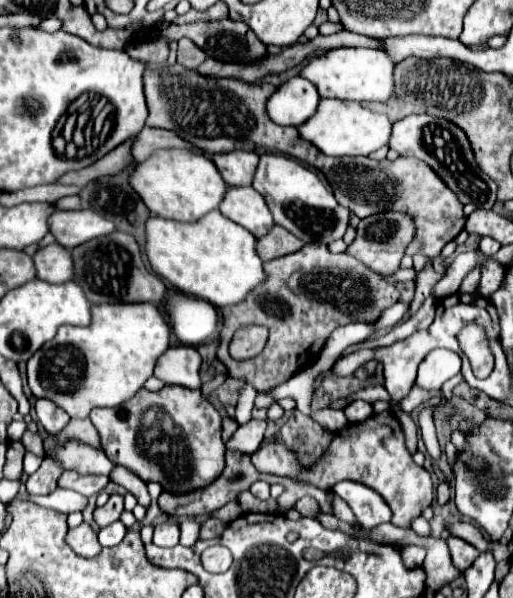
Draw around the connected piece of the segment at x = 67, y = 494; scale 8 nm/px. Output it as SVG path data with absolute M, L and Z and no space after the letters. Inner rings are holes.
M57 489L51 495L45 497L29 497L29 501L53 509L53 511L61 511L61 513L73 513L73 511L83 511L87 507L87 497L77 493L77 491L69 491L69 489Z

